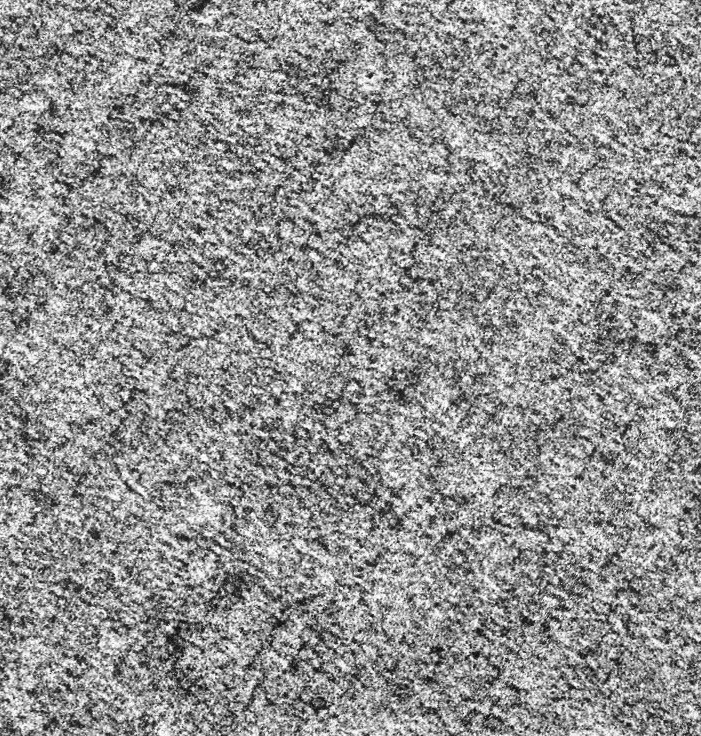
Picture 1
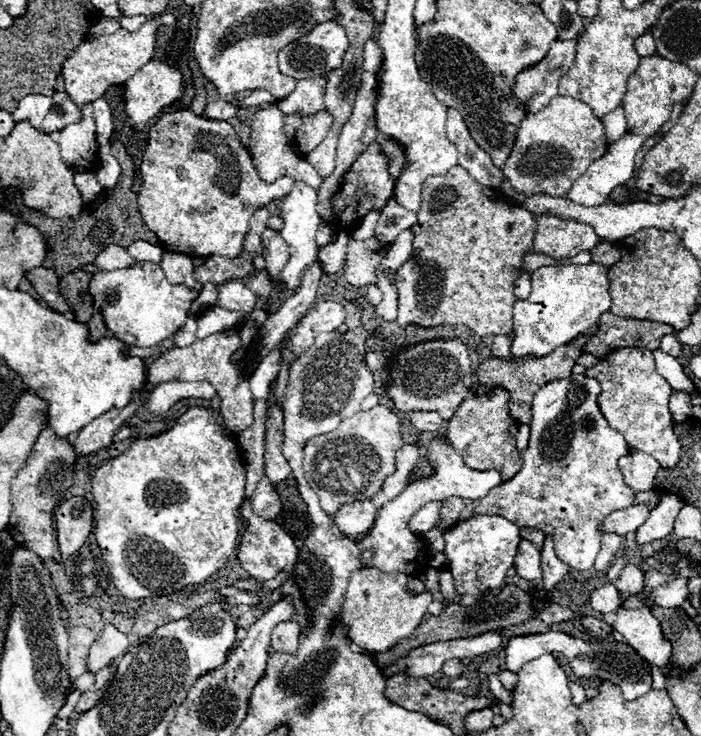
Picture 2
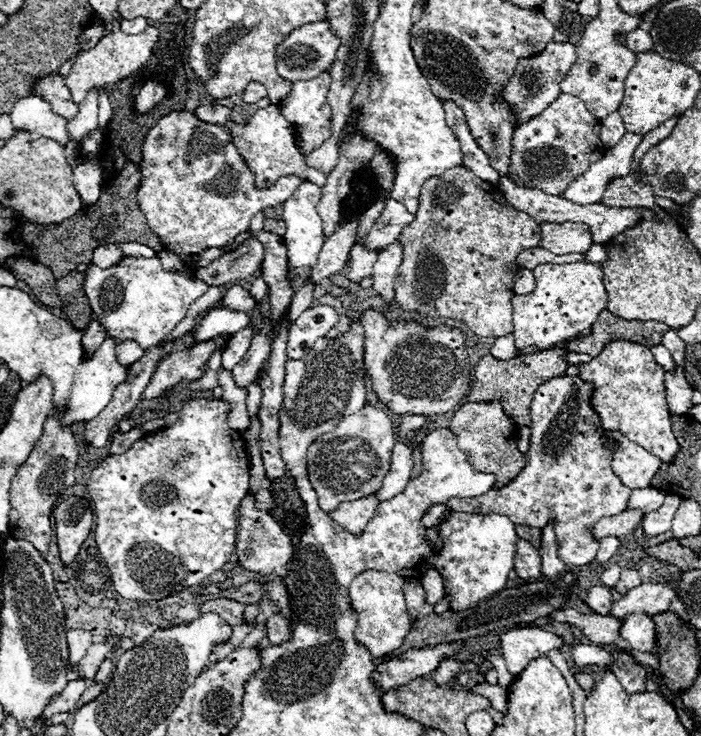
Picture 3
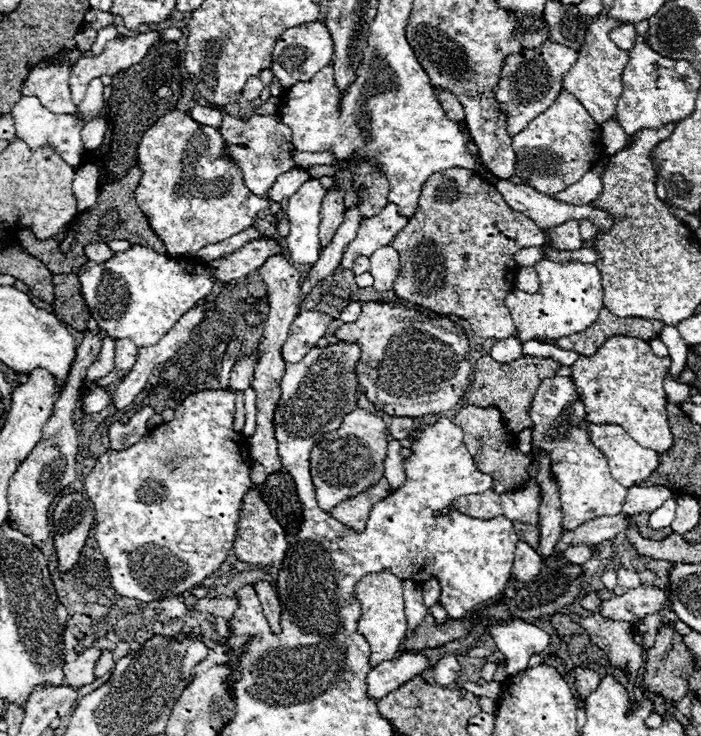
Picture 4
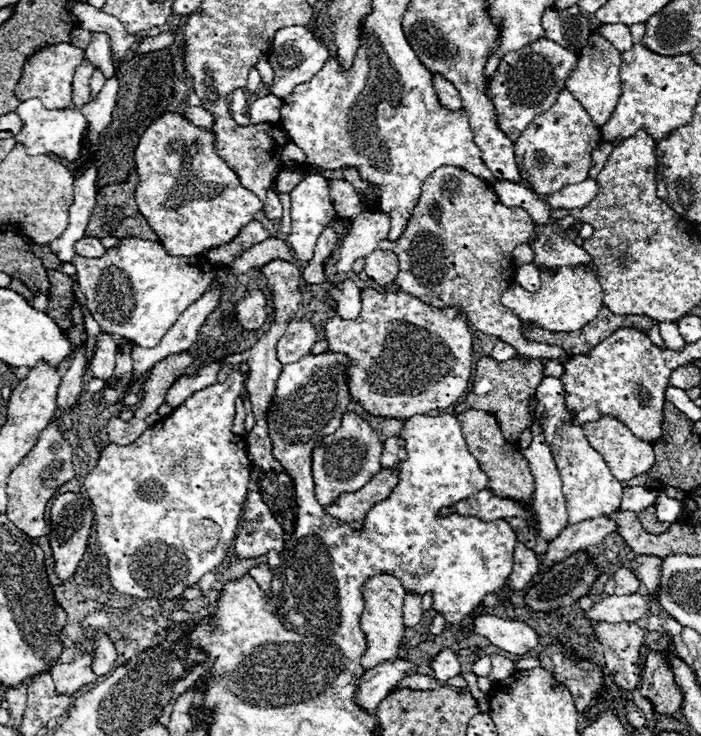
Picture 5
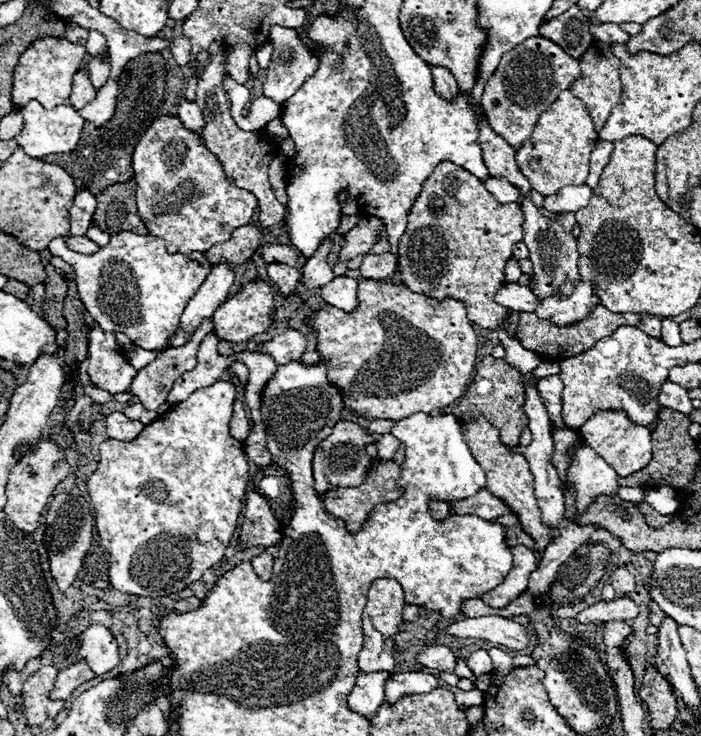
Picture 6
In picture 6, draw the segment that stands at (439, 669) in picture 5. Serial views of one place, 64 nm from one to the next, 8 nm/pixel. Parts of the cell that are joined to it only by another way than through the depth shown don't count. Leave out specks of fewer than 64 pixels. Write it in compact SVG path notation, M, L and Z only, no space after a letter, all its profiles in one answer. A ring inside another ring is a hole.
M444 644L424 646L420 654L416 656L416 660L428 668L440 668L440 670L450 670L450 672L454 672L456 668L456 656Z

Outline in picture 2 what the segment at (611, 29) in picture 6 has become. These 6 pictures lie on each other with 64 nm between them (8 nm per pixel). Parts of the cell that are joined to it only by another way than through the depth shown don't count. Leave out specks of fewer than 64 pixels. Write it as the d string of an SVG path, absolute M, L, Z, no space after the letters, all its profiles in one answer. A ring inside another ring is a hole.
M646 30L646 32L642 32L640 36L636 36L634 38L634 50L638 52L638 56L640 58L644 58L644 56L650 56L650 54L654 54L656 50L654 50L654 40L652 40L652 34Z

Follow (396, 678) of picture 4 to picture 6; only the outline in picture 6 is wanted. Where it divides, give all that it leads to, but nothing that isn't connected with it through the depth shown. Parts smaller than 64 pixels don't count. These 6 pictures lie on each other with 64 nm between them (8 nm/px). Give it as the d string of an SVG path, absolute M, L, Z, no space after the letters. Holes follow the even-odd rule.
M372 672L372 674L358 674L356 686L348 694L348 708L370 718L384 702L384 682L390 674L388 672Z

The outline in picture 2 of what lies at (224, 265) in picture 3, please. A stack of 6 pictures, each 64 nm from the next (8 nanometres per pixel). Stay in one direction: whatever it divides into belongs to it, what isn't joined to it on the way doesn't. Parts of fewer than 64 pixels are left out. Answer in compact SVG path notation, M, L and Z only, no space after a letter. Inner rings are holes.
M267 210L254 213L250 220L250 230L246 232L242 240L242 250L236 258L226 256L210 256L210 260L204 265L195 268L194 277L200 284L212 282L212 284L224 284L230 280L244 280L254 272L254 258L260 256L260 232L266 228L270 213Z

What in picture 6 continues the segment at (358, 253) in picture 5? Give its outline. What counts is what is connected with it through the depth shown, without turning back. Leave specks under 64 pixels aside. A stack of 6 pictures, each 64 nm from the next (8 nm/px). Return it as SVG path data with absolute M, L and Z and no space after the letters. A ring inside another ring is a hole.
M362 216L360 218L360 224L346 234L346 244L340 252L340 262L332 266L332 272L336 276L342 276L348 270L346 264L344 264L346 260L360 256L360 254L368 252L374 246L374 240L380 236L378 234L380 226L384 226L384 224L378 218L372 218L372 216Z

